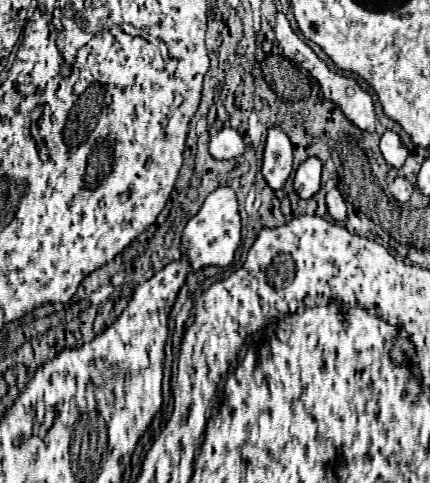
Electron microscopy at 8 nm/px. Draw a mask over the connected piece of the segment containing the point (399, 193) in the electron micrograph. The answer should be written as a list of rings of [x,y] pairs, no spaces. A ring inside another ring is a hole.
[[[397,175],[395,181],[391,183],[389,191],[391,191],[391,195],[393,195],[399,203],[405,203],[405,201],[411,197],[411,193],[413,193],[413,185],[411,185],[403,175]]]

